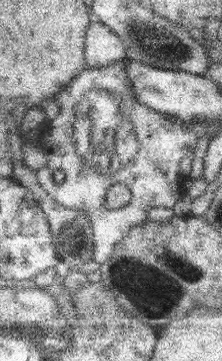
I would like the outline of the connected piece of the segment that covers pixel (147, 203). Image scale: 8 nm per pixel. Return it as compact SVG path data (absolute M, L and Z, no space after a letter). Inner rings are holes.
M118 60L109 66L86 68L79 77L76 76L60 93L60 111L49 123L49 134L36 143L49 159L46 167L36 171L38 181L58 203L70 209L82 210L90 216L95 233L93 259L100 264L106 263L114 255L118 243L130 235L134 226L142 225L148 219L148 209L173 208L186 194L180 165L184 157L193 155L199 141L197 133L190 126L173 122L166 114L140 103L134 95L125 67L127 60ZM55 171L65 173L65 180L60 185L54 181ZM116 183L123 183L132 189L132 203L122 209L106 209L106 193Z

